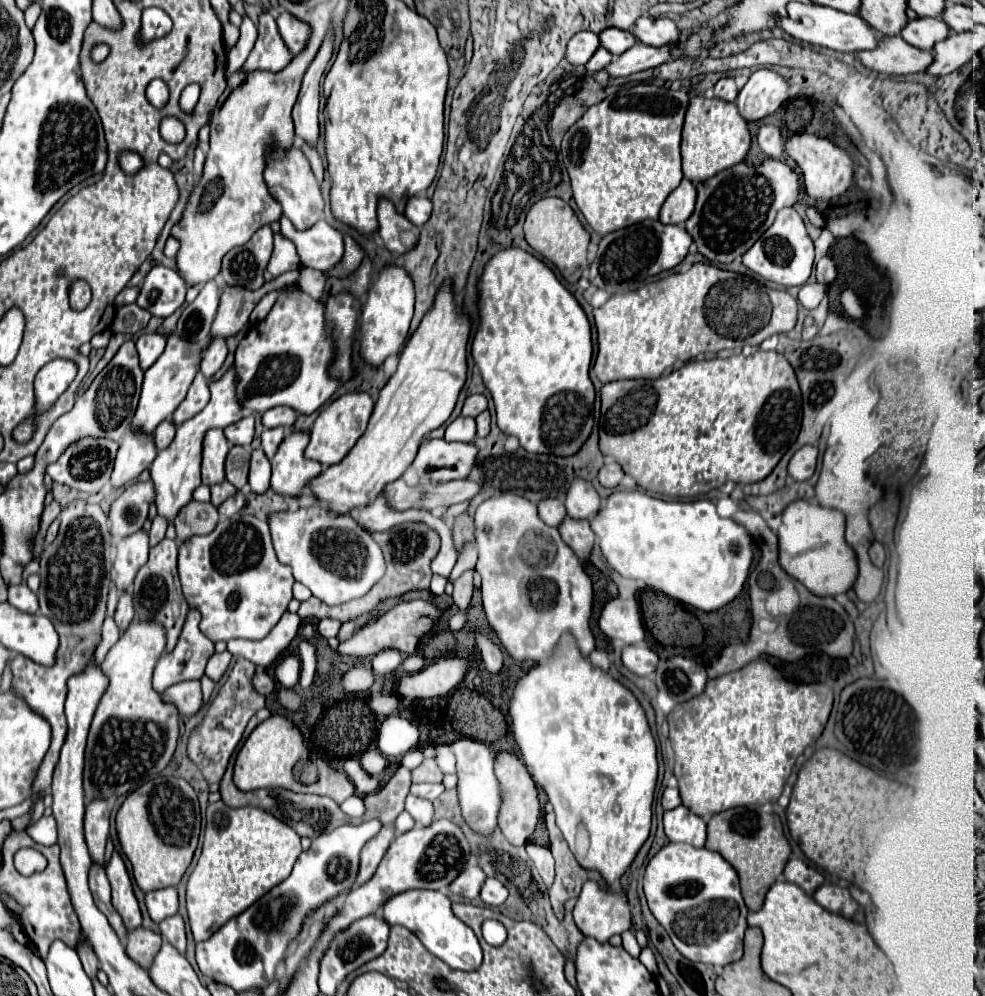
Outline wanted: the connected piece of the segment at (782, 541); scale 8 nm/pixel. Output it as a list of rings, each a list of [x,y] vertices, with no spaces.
[[[794,500],[790,502],[782,512],[782,526],[778,528],[778,552],[780,552],[780,564],[782,568],[802,582],[810,592],[816,596],[836,596],[846,592],[854,584],[854,576],[858,574],[856,556],[854,550],[844,540],[844,514],[832,508],[824,508],[816,502],[808,500]]]

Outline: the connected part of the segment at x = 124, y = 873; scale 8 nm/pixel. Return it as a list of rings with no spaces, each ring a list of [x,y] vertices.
[[[116,850],[112,852],[112,858],[106,866],[106,876],[108,876],[110,886],[112,886],[112,904],[118,910],[118,914],[122,916],[126,928],[128,930],[138,928],[142,924],[142,914],[140,914],[138,900],[136,900],[134,890],[132,890],[128,870],[124,866],[124,860]]]

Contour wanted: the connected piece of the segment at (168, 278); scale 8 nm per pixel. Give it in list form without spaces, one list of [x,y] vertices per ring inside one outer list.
[[[154,266],[144,278],[136,304],[154,316],[168,318],[184,304],[184,296],[186,282],[182,276],[166,266]]]

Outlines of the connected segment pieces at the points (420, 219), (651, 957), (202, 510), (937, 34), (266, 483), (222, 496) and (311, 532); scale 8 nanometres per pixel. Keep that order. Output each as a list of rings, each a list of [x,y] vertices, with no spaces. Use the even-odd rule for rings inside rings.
[[[420,194],[420,196],[416,196],[416,198],[412,198],[410,202],[408,202],[408,206],[406,206],[406,218],[414,224],[414,226],[424,226],[426,224],[426,220],[430,218],[430,212],[432,212],[432,202],[424,196],[424,194]]]
[[[649,946],[642,950],[639,960],[651,974],[654,976],[658,975],[658,966],[655,959],[655,954]]]
[[[192,500],[174,518],[178,540],[186,540],[196,534],[210,534],[218,522],[218,510],[210,502]]]
[[[918,18],[918,20],[910,20],[900,36],[922,50],[932,50],[932,46],[940,40],[944,40],[950,34],[950,30],[946,28],[946,24],[942,24],[940,18]]]
[[[252,450],[248,488],[256,494],[264,494],[270,488],[270,462],[262,450]]]
[[[222,482],[222,484],[216,484],[216,486],[210,486],[210,490],[212,490],[212,504],[214,506],[220,506],[224,500],[234,496],[234,492],[238,492],[230,482]]]
[[[324,504],[274,512],[268,516],[268,526],[278,562],[290,566],[294,580],[304,584],[324,604],[334,606],[362,598],[382,578],[384,560],[378,544],[350,516],[334,514]]]

